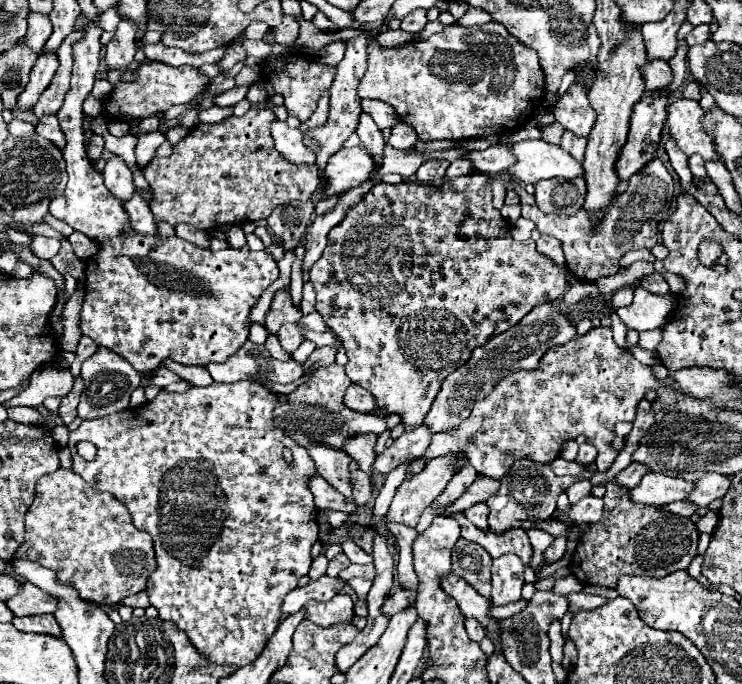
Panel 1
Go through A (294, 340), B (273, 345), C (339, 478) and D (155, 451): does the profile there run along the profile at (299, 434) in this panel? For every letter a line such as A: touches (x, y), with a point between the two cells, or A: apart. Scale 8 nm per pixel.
A: apart
B: apart
C: touches (318, 443)
D: touches (283, 430)

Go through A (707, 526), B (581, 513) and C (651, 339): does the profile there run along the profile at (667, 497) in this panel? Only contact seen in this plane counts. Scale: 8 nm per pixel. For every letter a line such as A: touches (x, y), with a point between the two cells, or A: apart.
A: apart
B: apart
C: apart

